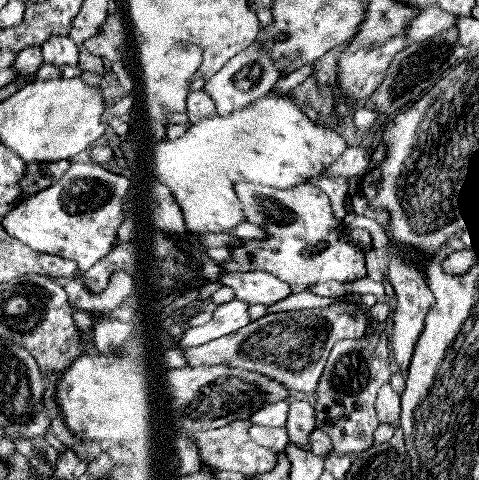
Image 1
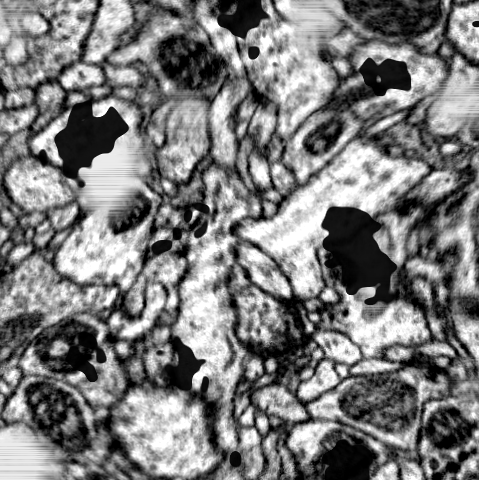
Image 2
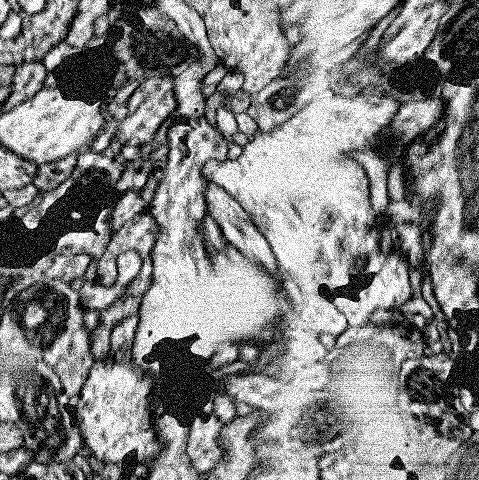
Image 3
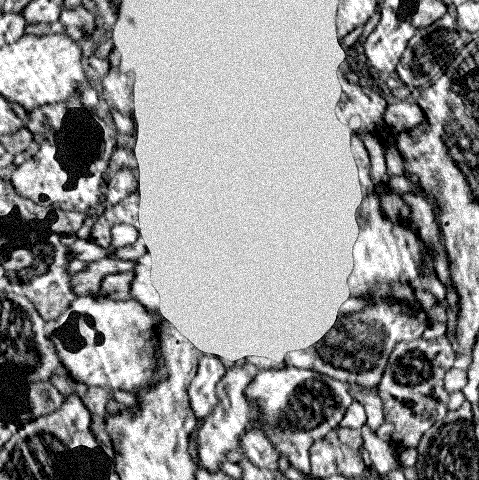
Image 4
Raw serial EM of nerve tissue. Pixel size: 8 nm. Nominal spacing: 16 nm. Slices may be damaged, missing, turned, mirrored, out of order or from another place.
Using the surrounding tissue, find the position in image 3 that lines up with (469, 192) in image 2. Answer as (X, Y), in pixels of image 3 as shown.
(446, 129)

